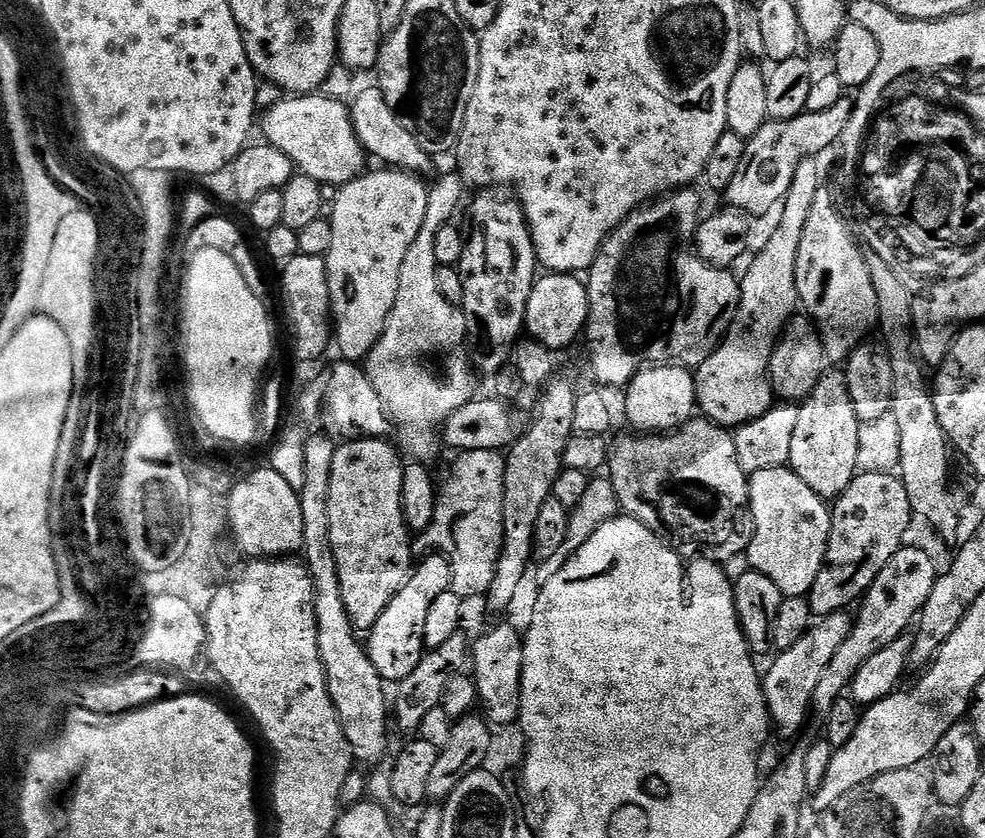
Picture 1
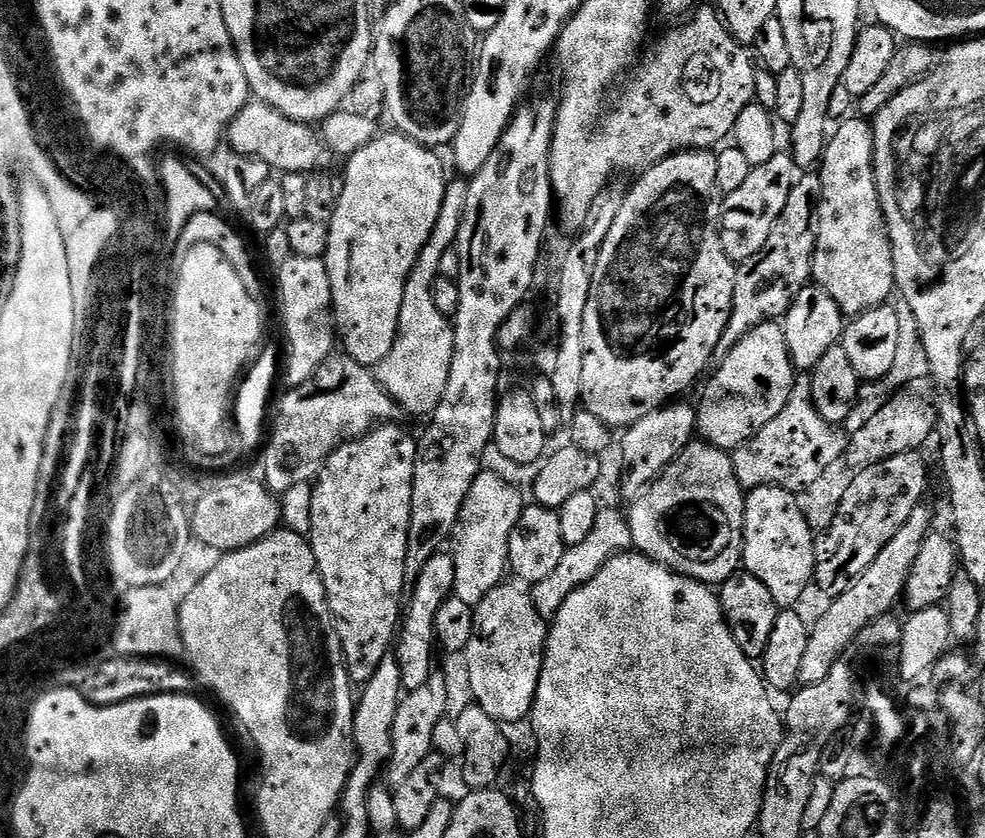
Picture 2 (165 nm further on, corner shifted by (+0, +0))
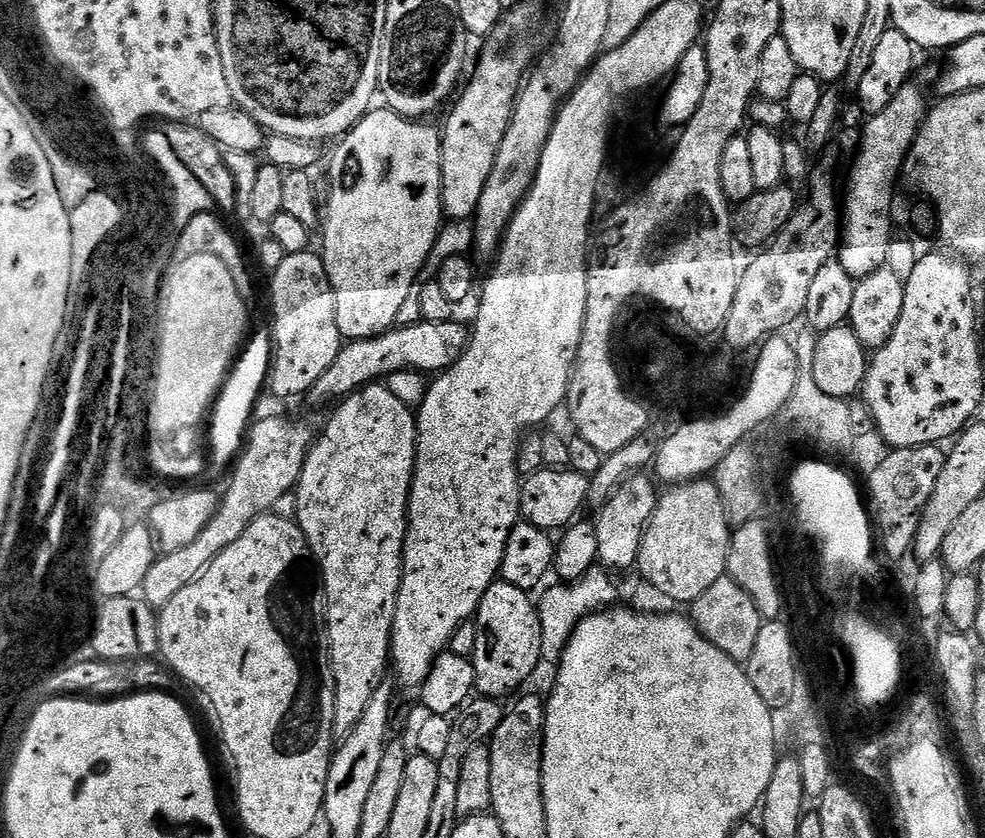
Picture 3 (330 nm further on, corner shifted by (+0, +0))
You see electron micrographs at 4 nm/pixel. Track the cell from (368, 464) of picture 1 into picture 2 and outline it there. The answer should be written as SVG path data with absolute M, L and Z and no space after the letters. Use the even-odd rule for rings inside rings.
M396 422L382 424L360 439L343 444L335 454L328 457L312 489L312 553L318 562L332 619L336 621L344 663L356 686L365 685L378 670L382 658L393 651L401 627L402 605L406 600L406 538L410 530L410 498L418 440L415 435L412 437L406 429L400 427L404 426Z

